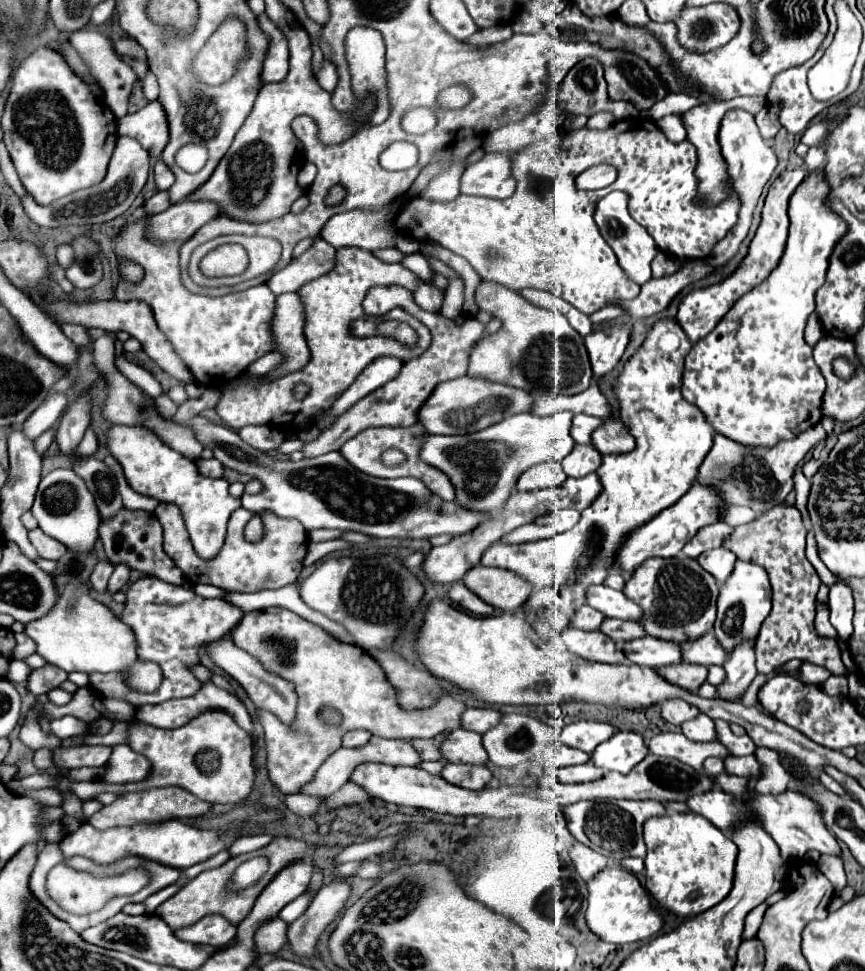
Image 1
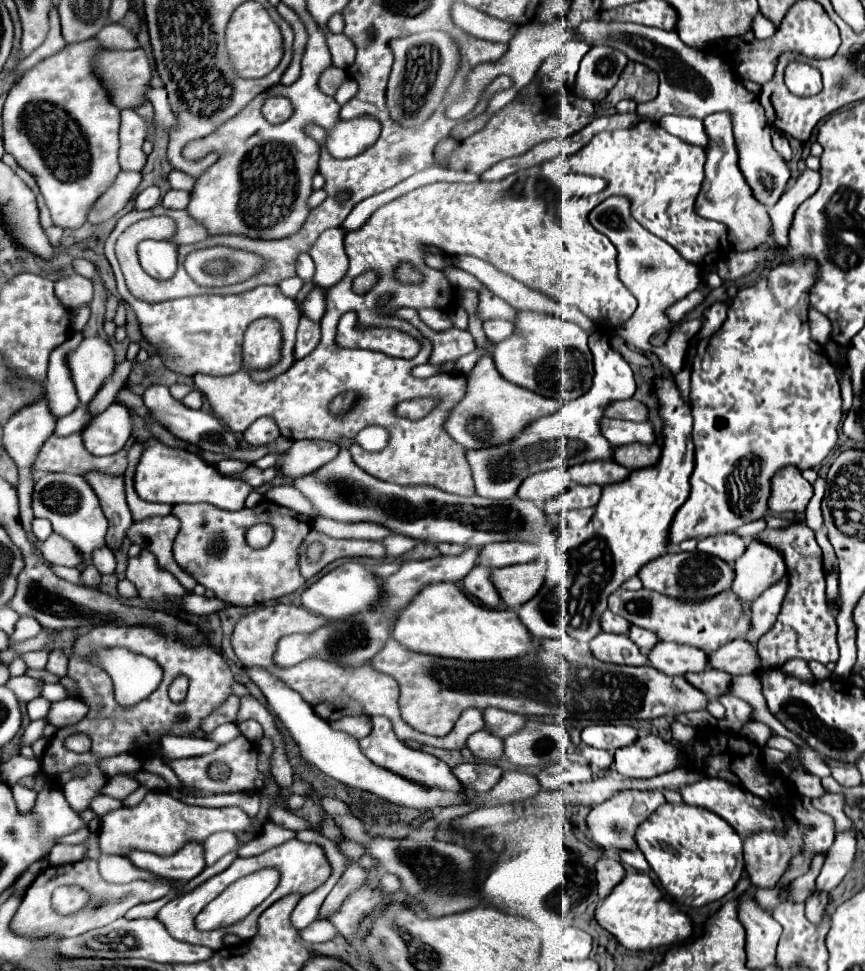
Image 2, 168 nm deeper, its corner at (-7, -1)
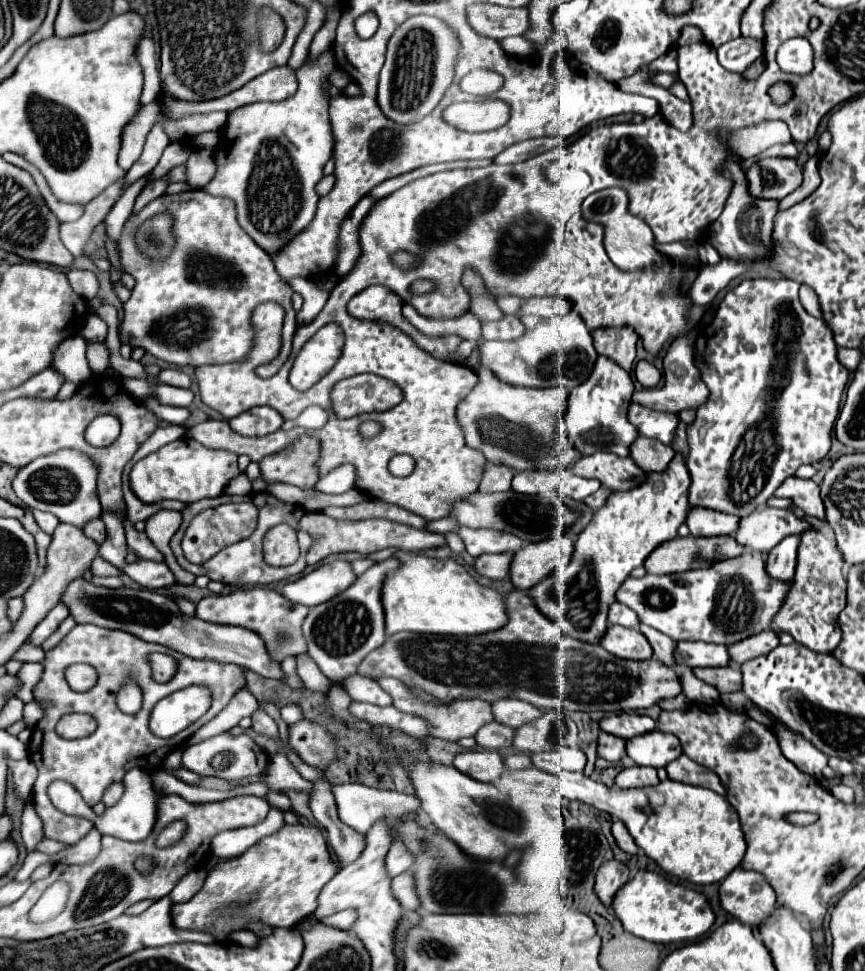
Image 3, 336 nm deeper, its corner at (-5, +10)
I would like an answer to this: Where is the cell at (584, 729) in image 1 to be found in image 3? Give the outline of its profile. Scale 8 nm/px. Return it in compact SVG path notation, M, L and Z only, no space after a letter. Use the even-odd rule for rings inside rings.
M620 713L620 715L610 715L606 719L600 721L600 729L610 733L610 735L616 735L616 737L622 737L622 739L632 739L636 735L642 735L642 733L648 733L654 729L654 721L646 715L636 715L636 713Z

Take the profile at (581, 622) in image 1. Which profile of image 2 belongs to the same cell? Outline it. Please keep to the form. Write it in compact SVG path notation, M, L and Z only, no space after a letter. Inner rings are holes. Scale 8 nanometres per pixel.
M610 610L604 612L604 616L602 616L602 630L604 630L604 632L612 632L612 634L626 634L628 628L630 628L630 622L628 622L628 620L624 620L622 616L612 614Z

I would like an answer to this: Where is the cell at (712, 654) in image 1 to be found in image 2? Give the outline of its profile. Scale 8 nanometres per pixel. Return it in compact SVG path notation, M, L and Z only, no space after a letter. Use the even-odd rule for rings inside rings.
M744 638L728 642L724 648L718 648L716 652L712 652L710 666L722 672L728 672L732 676L756 674L762 670L756 646L752 646Z

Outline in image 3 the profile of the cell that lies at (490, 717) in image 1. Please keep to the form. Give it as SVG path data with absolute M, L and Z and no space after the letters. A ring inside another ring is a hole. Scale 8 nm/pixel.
M498 699L492 703L492 713L498 723L508 725L512 729L518 729L542 715L540 709L536 709L530 703L518 701L518 699Z

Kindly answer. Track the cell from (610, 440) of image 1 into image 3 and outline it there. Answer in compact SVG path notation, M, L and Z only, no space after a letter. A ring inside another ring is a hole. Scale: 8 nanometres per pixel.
M636 437L634 445L630 445L630 457L644 471L662 471L674 457L674 449L648 437Z

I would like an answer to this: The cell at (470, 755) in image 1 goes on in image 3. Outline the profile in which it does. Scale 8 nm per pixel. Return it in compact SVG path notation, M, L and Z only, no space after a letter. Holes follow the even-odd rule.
M492 721L492 723L486 723L484 727L478 729L476 743L482 749L510 749L512 747L512 737L514 737L512 727L506 727L498 721Z

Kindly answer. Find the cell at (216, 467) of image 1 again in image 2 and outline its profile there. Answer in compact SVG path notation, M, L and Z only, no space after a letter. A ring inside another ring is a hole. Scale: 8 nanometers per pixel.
M248 466L242 476L234 476L234 478L240 478L240 480L248 482L252 488L258 488L258 486L262 486L262 484L268 484L274 476L276 476L276 468L258 470L258 468L254 468L254 466Z

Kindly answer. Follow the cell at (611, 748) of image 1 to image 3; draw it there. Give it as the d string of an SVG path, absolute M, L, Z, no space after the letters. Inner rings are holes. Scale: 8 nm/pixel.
M650 731L626 741L626 755L636 765L648 765L654 769L666 767L670 761L682 755L678 737L664 731Z

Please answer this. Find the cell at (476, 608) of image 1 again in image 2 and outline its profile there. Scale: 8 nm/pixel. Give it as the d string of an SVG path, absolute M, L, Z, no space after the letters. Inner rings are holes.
M476 566L472 572L464 578L464 588L470 592L478 602L482 602L488 608L498 608L500 606L500 596L498 590L494 588L490 580L490 568L486 566Z

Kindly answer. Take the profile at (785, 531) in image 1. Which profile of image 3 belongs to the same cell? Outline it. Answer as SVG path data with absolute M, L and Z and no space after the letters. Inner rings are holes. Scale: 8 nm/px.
M806 529L800 533L802 541L798 547L798 565L796 575L792 579L790 591L784 597L784 605L776 613L770 629L780 633L790 633L794 641L818 653L832 653L840 643L840 627L838 613L846 605L846 577L844 577L844 561L836 549L836 543L828 539L824 533Z

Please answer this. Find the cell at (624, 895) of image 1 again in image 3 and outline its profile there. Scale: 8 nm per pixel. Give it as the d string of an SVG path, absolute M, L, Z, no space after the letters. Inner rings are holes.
M636 871L630 881L622 885L614 905L610 907L620 919L622 927L636 937L654 943L678 943L704 937L714 925L714 913L702 893L696 893L680 883L672 883L654 871Z

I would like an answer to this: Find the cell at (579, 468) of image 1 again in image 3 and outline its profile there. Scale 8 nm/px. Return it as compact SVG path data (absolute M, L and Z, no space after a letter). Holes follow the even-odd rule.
M594 453L590 457L580 457L570 467L570 473L598 479L612 491L632 489L644 479L644 471L630 457L618 457L614 453Z

